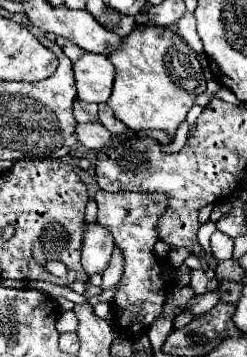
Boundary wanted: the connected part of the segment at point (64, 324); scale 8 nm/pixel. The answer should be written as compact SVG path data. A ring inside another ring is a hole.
M63 311L59 321L57 321L57 331L59 333L73 333L77 329L77 317L73 311Z

